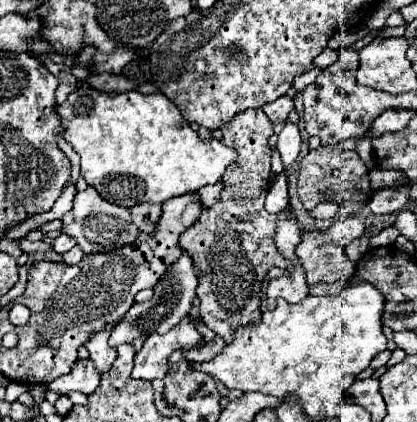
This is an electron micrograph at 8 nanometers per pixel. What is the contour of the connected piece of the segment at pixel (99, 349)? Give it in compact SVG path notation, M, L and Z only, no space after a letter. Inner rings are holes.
M110 323L110 327L106 327L106 331L98 331L98 335L92 335L90 343L86 343L86 349L90 351L90 359L94 361L94 365L100 373L106 373L118 357L116 349L108 345L108 337L114 327L116 327L116 323Z

